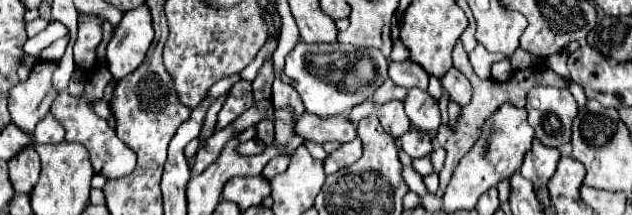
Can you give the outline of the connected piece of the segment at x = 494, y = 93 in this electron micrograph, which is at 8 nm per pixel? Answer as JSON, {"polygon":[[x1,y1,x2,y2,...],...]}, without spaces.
{"polygon":[[460,39,457,41,455,49,453,49,453,67,455,67,457,71,461,71,461,73,471,81,471,85,473,85,473,99,471,99,469,107,463,107,461,119,459,119,459,125,457,125,455,133,453,133,447,125,441,125,441,129,437,131,437,141,439,141,439,145,447,151,445,167,443,167,443,171,439,173,439,191,435,193,435,197,439,197,439,199,441,199,443,193,445,193,445,187,447,187,447,183,449,183,449,179,451,179,451,173,455,171,457,161,461,161,461,159,469,153,471,145,475,145,475,141,479,139,479,133,483,131,483,125,489,121,491,113,495,113,495,109,499,109,499,105,503,105,503,103,513,103,515,107,525,107,527,91,529,91,531,87,537,87,537,85,551,85,551,87,559,87,559,89,569,89,569,79,559,77,555,71,551,71,549,67,543,67,543,65,541,65,541,67,529,67,529,69,513,71,511,79,505,81,505,83,491,81,491,79,481,79,481,77,477,77,475,71,471,69,469,55,467,55,467,51,465,51]]}

